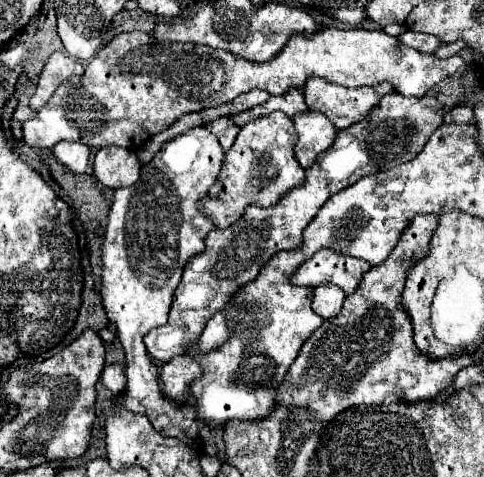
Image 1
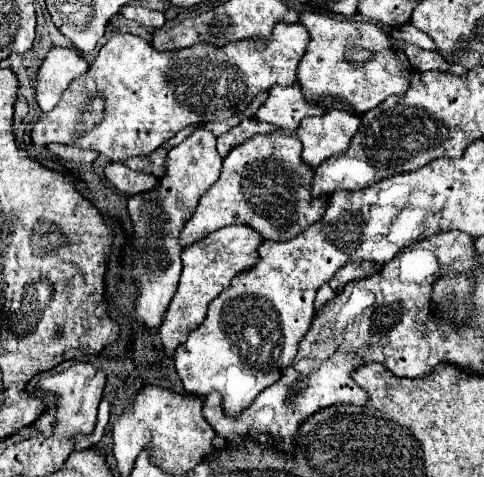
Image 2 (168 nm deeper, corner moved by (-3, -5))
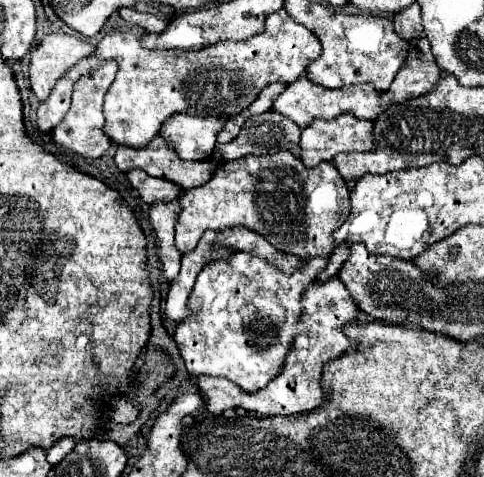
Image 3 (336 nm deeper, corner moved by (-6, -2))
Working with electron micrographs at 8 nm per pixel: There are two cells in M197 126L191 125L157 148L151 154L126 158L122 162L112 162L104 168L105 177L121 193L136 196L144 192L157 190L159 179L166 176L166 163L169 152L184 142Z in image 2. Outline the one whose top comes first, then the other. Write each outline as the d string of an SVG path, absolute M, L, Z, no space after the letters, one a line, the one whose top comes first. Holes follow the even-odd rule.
M191 125L180 132L176 132L173 138L167 140L165 144L161 144L161 147L157 148L151 154L141 157L126 158L122 161L122 164L130 168L133 171L141 171L144 174L152 174L157 179L166 176L166 163L169 152L179 146L181 142L184 142L186 137L189 136L190 132L197 126Z
M119 161L108 164L104 168L104 173L109 182L124 194L136 196L136 194L157 190L159 187L159 179L152 174L130 170Z

